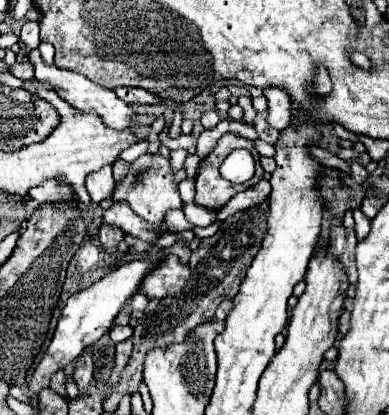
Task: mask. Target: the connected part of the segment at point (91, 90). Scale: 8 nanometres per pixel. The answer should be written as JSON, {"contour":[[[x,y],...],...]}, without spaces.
{"contour":[[[37,49],[29,53],[29,61],[35,65],[35,79],[49,81],[53,87],[57,87],[57,93],[59,93],[65,101],[69,101],[75,109],[79,109],[79,111],[83,111],[83,113],[95,113],[95,115],[99,115],[99,117],[103,119],[103,123],[105,123],[107,127],[111,127],[111,129],[117,129],[117,131],[127,131],[127,129],[131,129],[133,135],[137,137],[137,141],[149,139],[149,135],[151,135],[151,125],[135,125],[137,113],[133,111],[131,105],[127,105],[125,101],[121,101],[111,89],[105,89],[105,87],[101,87],[101,85],[89,81],[89,79],[87,79],[85,75],[81,75],[81,73],[73,73],[73,71],[67,71],[67,69],[57,69],[55,65],[45,65],[45,63],[41,61],[41,55],[39,55]]]}

